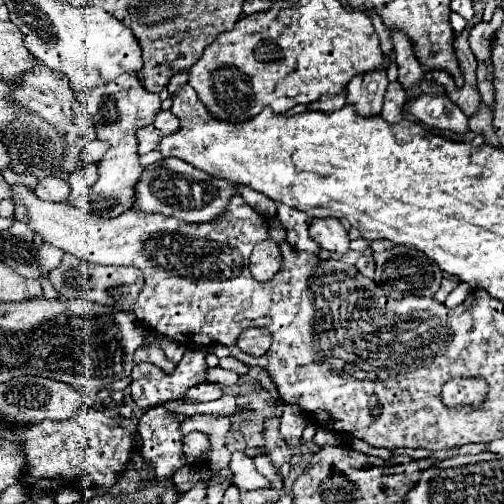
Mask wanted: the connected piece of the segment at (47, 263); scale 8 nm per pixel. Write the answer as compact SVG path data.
M43 245L39 249L39 271L41 271L41 277L49 277L49 271L55 269L59 263L61 263L61 249L51 249L49 245Z

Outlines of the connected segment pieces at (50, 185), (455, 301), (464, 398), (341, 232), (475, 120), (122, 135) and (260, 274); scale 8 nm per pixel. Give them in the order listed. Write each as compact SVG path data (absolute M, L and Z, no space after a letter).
M45 177L37 183L35 193L45 201L67 201L69 199L69 183L59 177Z
M461 281L461 283L459 283L459 285L457 285L449 295L447 295L445 305L447 305L447 307L455 307L455 305L459 305L459 303L469 295L469 289L471 289L471 287L465 285L465 283Z
M451 379L443 387L443 401L453 405L479 405L485 399L487 385L481 379Z
M325 217L325 219L313 219L309 223L309 235L315 243L319 243L321 249L345 253L349 249L349 237L345 227L339 223L339 219Z
M481 103L479 109L469 117L469 127L475 131L475 133L485 133L487 141L493 143L493 147L501 148L499 141L497 141L497 135L493 133L493 125L491 125L491 119L493 119L493 113L491 109Z
M123 73L115 81L105 83L103 87L83 91L79 101L85 103L89 115L97 125L97 139L109 143L109 149L99 163L99 179L89 193L91 209L97 215L117 217L123 211L131 209L133 185L139 181L143 171L143 165L139 165L135 127L149 125L149 121L153 121L153 117L161 109L161 99L159 95L145 91L137 75L133 77L133 73Z
M269 215L269 241L261 241L255 245L253 253L251 253L251 275L257 281L267 281L271 279L277 269L281 267L281 241L285 241L285 229L281 229L281 223Z

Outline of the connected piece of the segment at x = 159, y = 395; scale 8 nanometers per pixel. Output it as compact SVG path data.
M195 347L186 348L185 355L179 361L179 365L175 367L175 373L171 373L171 375L165 375L159 367L155 367L151 363L139 363L133 367L133 373L131 373L133 399L135 399L137 407L141 407L141 409L163 405L165 401L171 401L171 399L181 399L189 387L205 381L205 369L207 369L205 351Z

